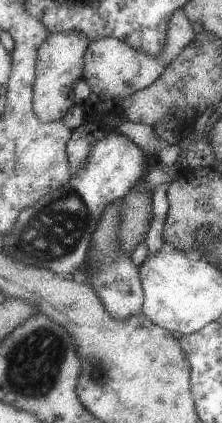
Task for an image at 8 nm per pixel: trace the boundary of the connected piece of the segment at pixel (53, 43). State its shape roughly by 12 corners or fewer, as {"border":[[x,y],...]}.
{"border":[[49,35],[38,51],[34,110],[58,122],[76,104],[89,41]]}

